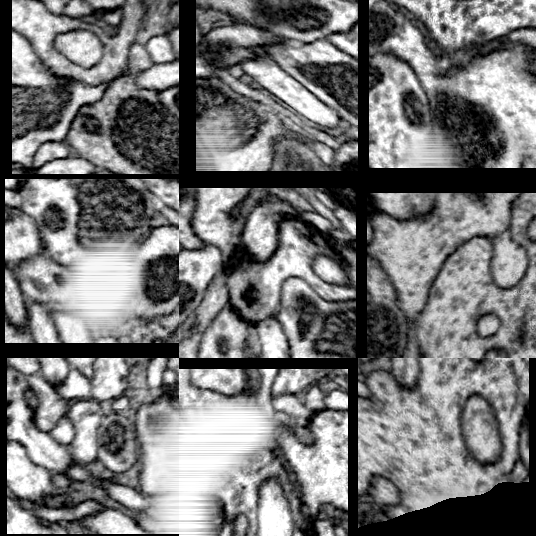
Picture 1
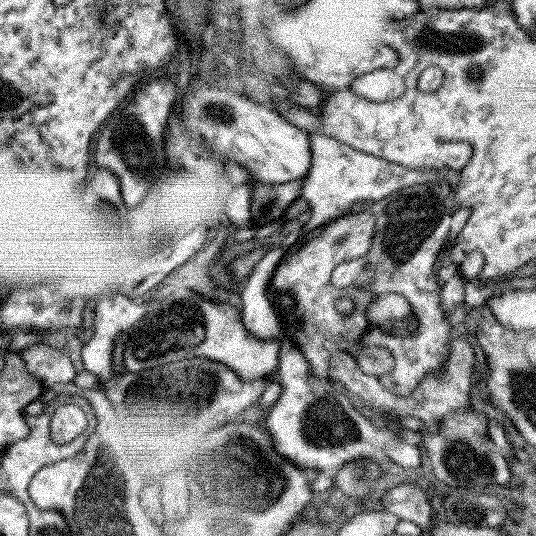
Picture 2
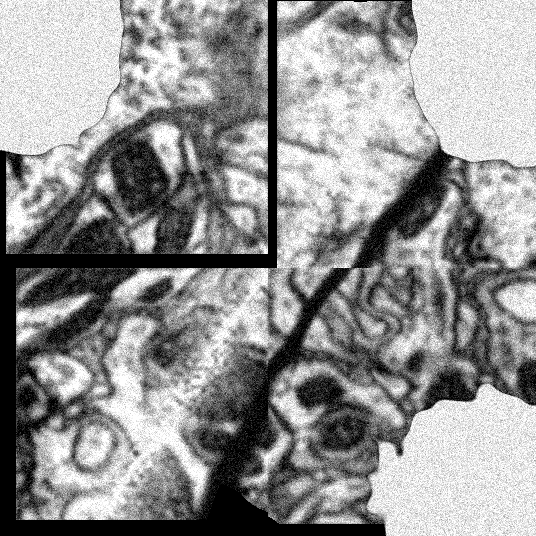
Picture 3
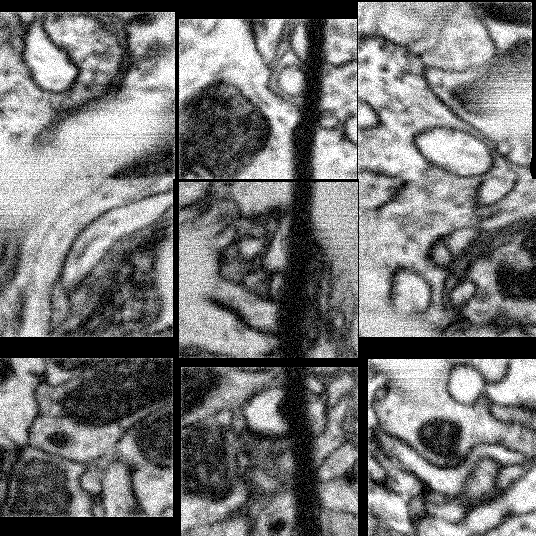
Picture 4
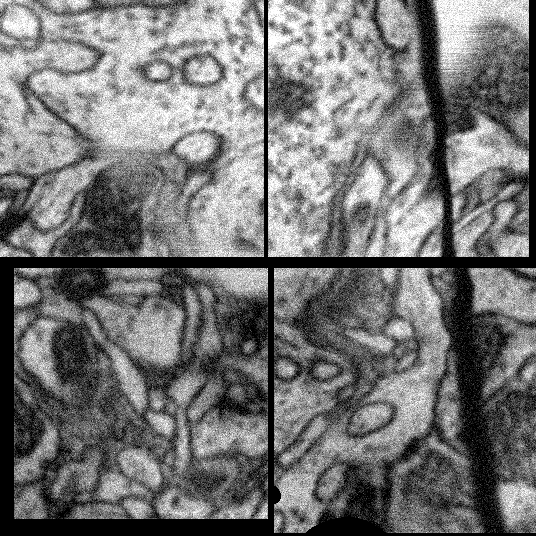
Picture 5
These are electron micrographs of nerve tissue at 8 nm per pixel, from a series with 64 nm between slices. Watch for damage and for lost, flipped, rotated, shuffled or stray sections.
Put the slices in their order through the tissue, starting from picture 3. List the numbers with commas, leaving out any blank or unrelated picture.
3, 2, 1, 5, 4

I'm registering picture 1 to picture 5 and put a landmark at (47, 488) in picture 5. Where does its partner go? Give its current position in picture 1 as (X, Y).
(53, 266)

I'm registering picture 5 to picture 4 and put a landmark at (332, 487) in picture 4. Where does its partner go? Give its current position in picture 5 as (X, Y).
(202, 432)

